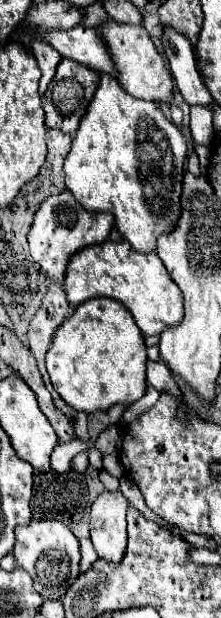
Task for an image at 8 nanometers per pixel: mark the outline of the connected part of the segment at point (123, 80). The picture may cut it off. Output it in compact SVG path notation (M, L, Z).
M106 21L100 27L100 33L104 35L110 51L112 51L112 59L116 63L116 69L120 71L120 85L134 97L138 99L146 99L146 101L156 101L160 105L170 105L174 99L174 83L172 83L172 75L166 69L164 59L160 57L160 53L156 51L152 39L148 37L146 29L142 25L118 25L114 21Z

